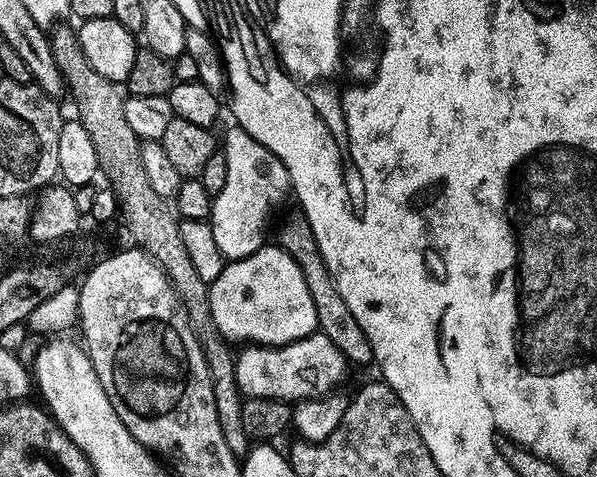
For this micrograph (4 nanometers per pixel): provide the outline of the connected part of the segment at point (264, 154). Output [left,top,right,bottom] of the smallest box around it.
[209,126,291,261]

